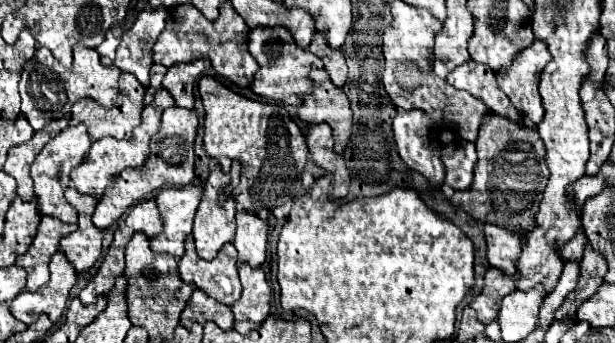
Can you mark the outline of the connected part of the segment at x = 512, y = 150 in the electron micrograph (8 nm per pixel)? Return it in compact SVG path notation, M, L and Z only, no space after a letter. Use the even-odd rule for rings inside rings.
M490 110L482 116L476 150L478 162L474 168L474 182L470 190L454 192L448 202L460 206L478 222L524 232L528 232L528 226L534 228L534 214L538 212L538 204L550 176L544 162L544 142L540 140L536 128L522 128L512 120L494 116L494 112Z

